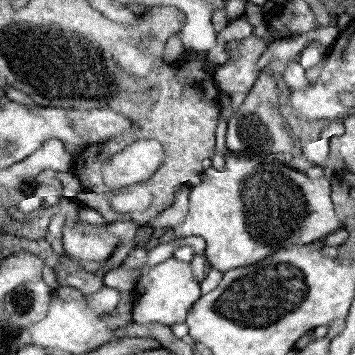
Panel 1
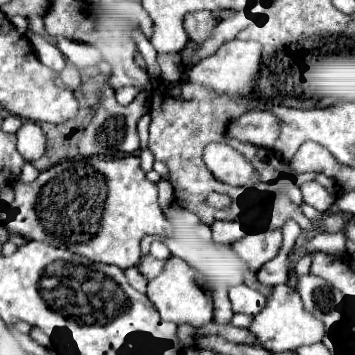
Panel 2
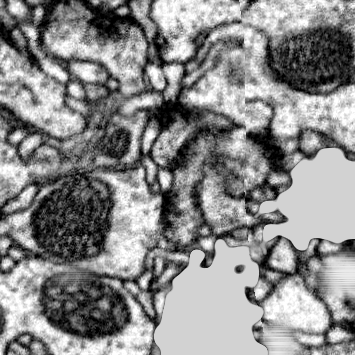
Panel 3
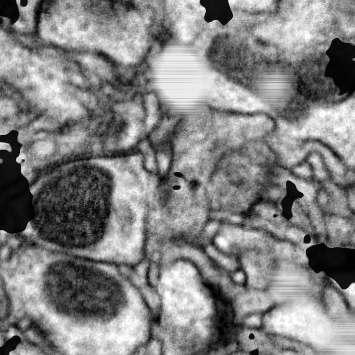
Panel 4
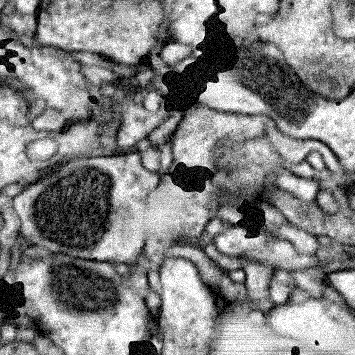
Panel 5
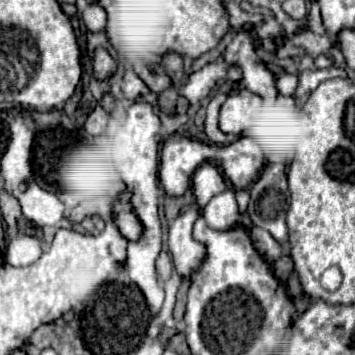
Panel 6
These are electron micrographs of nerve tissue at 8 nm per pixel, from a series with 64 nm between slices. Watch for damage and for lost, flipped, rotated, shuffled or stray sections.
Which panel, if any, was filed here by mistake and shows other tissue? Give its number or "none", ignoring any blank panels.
6

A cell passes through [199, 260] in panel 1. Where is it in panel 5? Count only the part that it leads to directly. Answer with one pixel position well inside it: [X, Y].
[211, 274]

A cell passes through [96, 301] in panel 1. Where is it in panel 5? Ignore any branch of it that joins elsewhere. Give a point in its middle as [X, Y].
[282, 285]

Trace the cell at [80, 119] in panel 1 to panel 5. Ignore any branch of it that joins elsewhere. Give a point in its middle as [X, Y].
[180, 208]

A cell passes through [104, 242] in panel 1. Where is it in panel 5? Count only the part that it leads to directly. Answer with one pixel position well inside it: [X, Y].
[257, 274]

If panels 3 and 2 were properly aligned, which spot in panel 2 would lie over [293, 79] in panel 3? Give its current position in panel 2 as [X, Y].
[295, 92]

